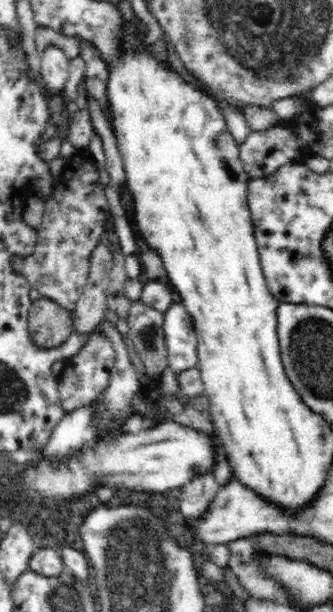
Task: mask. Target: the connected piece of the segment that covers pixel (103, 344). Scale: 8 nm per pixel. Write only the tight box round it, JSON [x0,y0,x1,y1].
[58,332,115,413]

